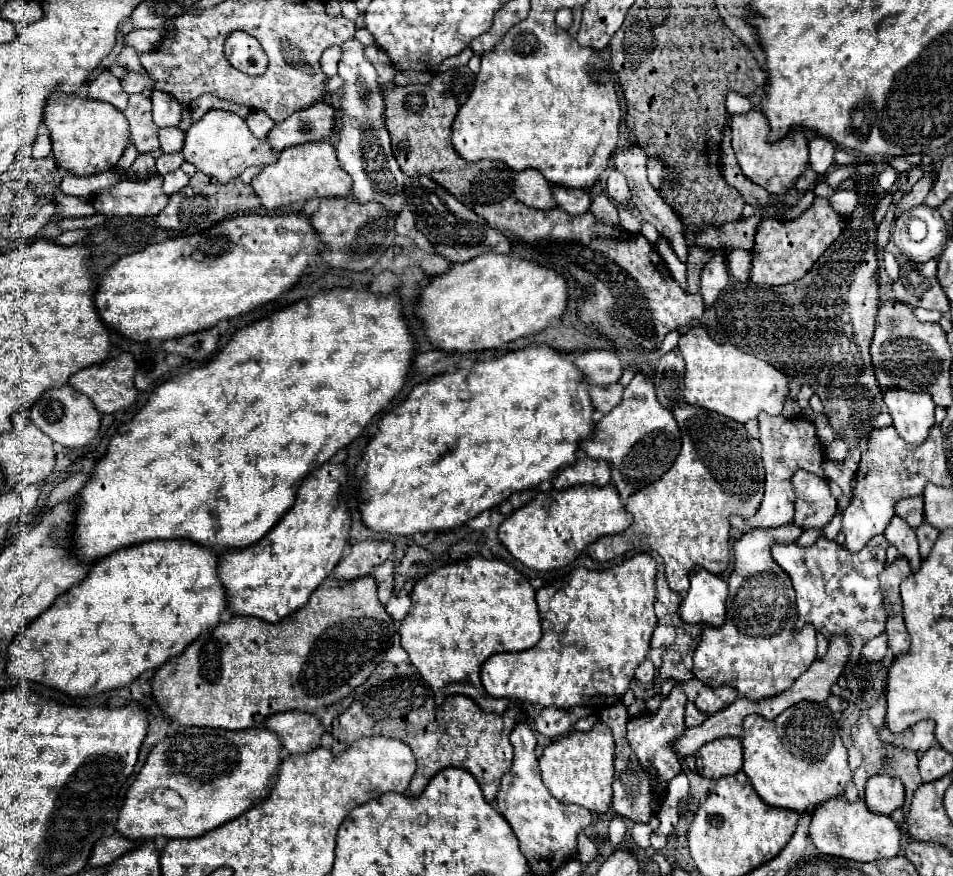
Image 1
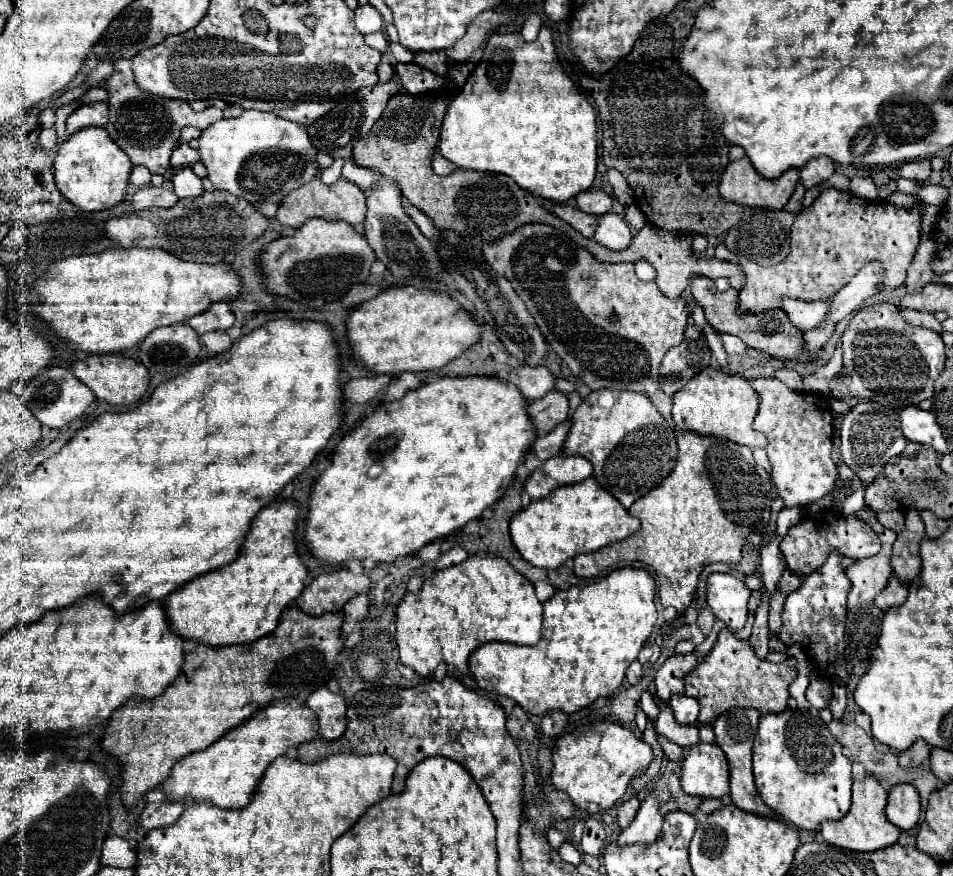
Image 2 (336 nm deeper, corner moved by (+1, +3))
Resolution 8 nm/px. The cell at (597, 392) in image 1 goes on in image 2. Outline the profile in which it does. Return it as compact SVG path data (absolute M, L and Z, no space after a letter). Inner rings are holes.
M551 391L529 405L529 415L533 417L537 433L545 435L569 419L569 395Z

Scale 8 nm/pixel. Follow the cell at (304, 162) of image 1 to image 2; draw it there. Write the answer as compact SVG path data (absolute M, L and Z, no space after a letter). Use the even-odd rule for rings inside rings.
M321 153L319 159L317 159L317 175L309 183L301 185L299 189L295 189L295 191L291 191L289 195L283 197L283 201L279 203L277 215L275 215L275 219L281 225L289 225L289 227L297 229L313 215L323 217L323 219L341 219L341 221L347 221L353 227L363 223L363 219L365 219L365 191L361 191L355 183L351 183L351 181L347 181L343 177L337 183L333 183L333 185L325 185L321 181L321 175L319 175L325 169L325 165L327 165L325 161L331 163L331 157Z

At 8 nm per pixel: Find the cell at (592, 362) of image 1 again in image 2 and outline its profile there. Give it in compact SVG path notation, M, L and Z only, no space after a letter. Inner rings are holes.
M519 365L509 371L505 381L511 381L513 385L517 385L519 391L533 401L533 399L541 399L543 395L553 391L557 377L545 365L537 365L537 367Z

